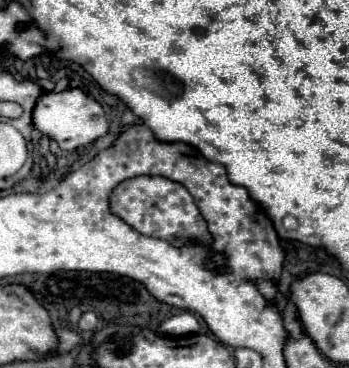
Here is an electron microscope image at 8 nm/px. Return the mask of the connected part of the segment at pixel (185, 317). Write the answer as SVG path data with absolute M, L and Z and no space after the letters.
M181 311L177 315L167 317L157 327L163 335L187 335L187 333L199 333L199 321L191 311Z

